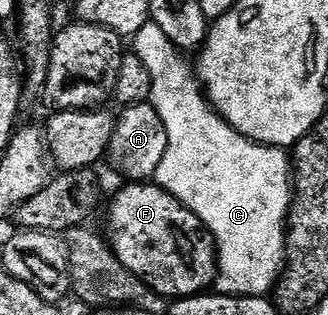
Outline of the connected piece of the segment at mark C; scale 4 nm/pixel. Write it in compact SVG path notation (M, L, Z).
M147 22L141 28L141 31L135 34L132 44L134 44L134 51L150 79L150 82L148 82L150 91L148 103L159 115L160 123L167 135L167 150L164 151L164 157L160 161L156 174L156 183L165 193L171 193L183 207L192 210L202 220L202 224L206 226L206 230L213 237L214 247L218 255L217 292L224 297L266 297L273 290L274 286L277 285L278 278L282 276L282 270L286 264L286 231L288 228L288 214L292 204L292 165L288 160L287 154L285 157L282 154L285 152L281 148L259 145L253 141L246 140L227 121L220 120L217 112L210 111L207 117L202 117L202 108L207 108L208 101L202 92L201 84L195 77L191 66L189 69L180 57L182 55L179 49L164 35L164 32L156 23Z

